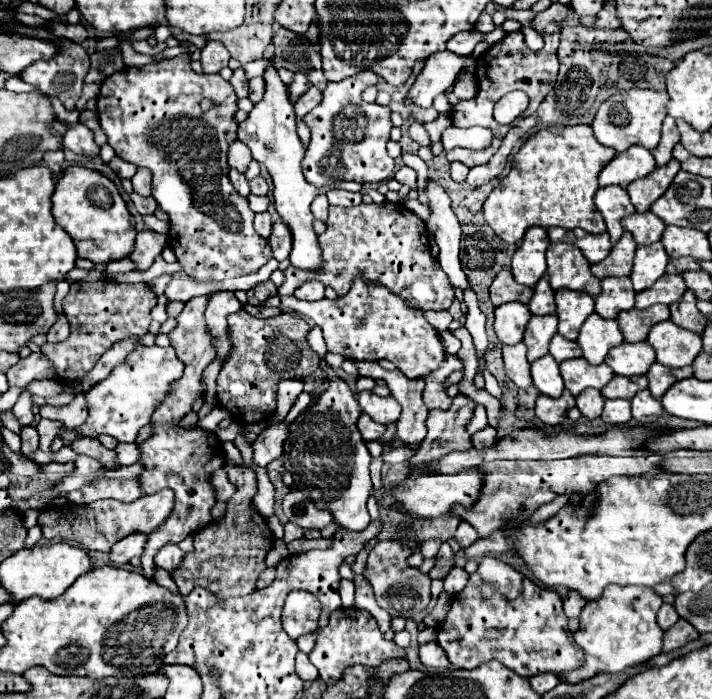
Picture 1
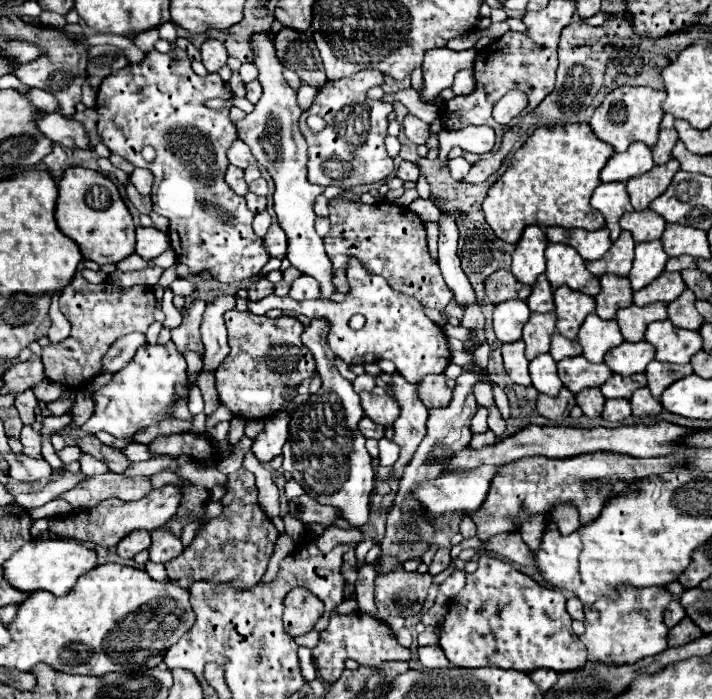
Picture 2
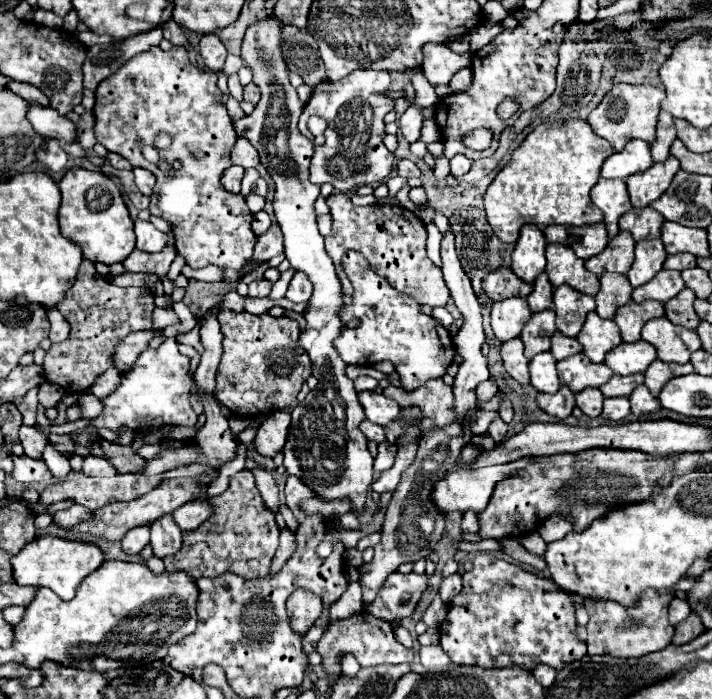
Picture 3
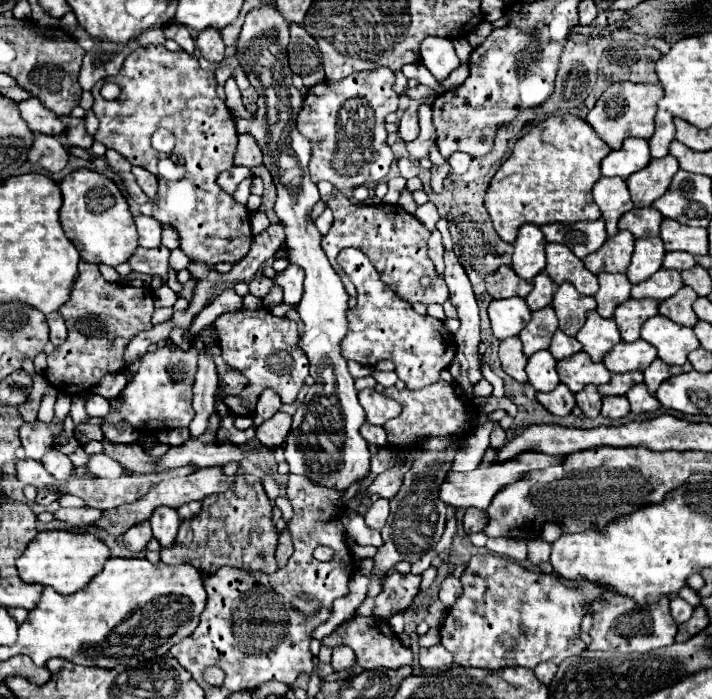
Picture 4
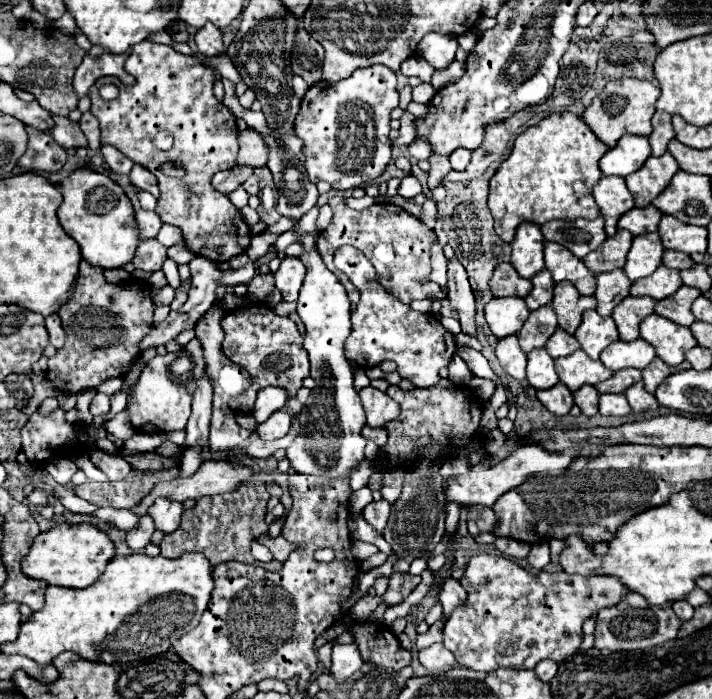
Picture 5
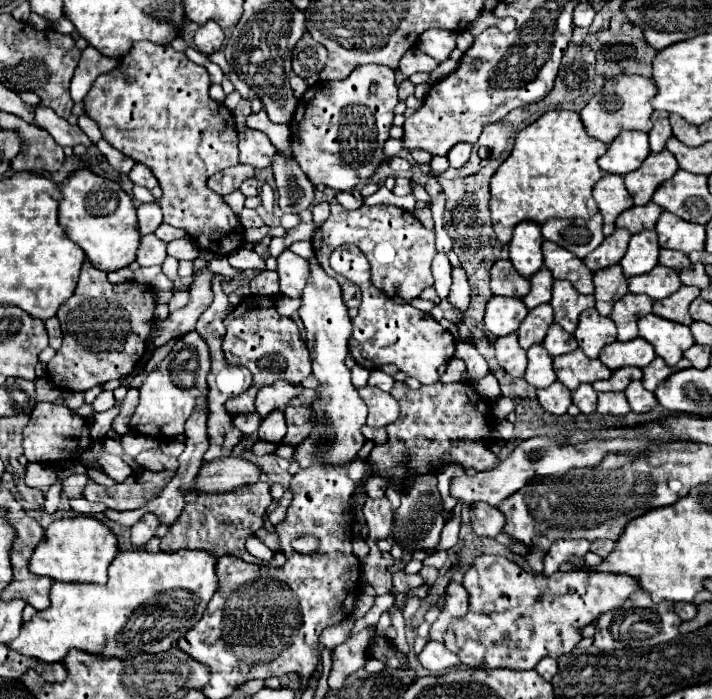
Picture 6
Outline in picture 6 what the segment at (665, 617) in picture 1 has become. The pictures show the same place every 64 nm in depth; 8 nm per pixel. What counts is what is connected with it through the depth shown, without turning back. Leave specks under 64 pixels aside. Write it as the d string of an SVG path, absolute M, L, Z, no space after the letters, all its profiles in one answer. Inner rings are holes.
M676 602L674 604L674 612L682 618L682 620L692 620L696 616L696 606L694 604L684 604L684 602Z

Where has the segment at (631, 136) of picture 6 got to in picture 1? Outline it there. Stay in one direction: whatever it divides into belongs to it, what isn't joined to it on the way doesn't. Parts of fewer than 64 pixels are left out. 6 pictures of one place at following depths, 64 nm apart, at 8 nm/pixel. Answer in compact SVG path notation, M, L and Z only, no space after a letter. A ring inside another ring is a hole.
M632 146L626 152L616 154L610 160L610 164L604 166L598 180L600 180L600 186L610 186L610 184L628 186L632 180L648 176L654 168L656 168L656 162L652 152L646 150L644 146Z

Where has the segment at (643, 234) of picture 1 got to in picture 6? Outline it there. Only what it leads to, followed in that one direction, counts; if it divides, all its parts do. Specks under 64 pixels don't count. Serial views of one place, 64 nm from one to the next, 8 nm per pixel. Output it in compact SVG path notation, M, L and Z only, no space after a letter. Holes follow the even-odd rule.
M652 200L644 206L632 206L616 218L616 228L626 228L630 234L636 234L646 228L654 228L660 212L662 208Z

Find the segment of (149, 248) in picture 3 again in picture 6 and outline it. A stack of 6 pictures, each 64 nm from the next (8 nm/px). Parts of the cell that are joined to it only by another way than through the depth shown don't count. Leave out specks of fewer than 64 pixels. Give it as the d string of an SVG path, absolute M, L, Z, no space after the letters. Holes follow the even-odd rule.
M158 202L140 204L138 208L138 222L140 222L140 234L150 234L162 224L162 210Z

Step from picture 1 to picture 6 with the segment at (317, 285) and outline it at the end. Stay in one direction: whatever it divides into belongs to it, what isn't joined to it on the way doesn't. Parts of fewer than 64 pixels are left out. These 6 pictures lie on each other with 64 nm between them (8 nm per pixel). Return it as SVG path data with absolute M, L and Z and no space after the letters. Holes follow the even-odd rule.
M286 248L278 258L278 274L280 274L280 290L282 294L290 296L290 298L300 298L308 276L310 276L310 268L308 262L300 256L296 256L290 248Z

